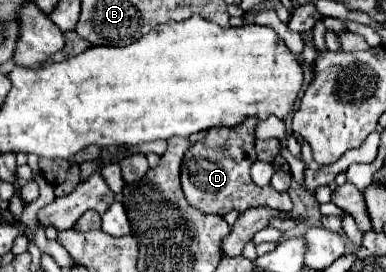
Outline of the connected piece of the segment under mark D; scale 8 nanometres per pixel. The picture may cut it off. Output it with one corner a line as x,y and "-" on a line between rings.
246,119
238,127
210,129
204,139
196,141
182,161
182,189
188,203
204,213
226,215
232,209
246,211
250,207
272,207
290,211
292,201
288,193
278,193
270,185
258,187
250,179
250,167
256,161
254,129
258,119

